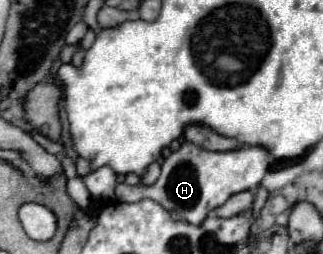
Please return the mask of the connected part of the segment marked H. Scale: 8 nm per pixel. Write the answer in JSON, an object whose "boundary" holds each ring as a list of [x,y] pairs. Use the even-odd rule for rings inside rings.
{"boundary":[[[182,143],[182,147],[162,163],[162,173],[154,185],[126,185],[120,183],[116,187],[116,199],[134,203],[144,197],[156,201],[172,215],[178,215],[182,221],[186,219],[192,225],[200,225],[204,217],[214,211],[216,207],[224,205],[228,197],[240,191],[252,191],[260,185],[262,177],[268,171],[266,151],[262,147],[244,147],[236,151],[206,151],[202,147],[196,147],[194,143]]]}

